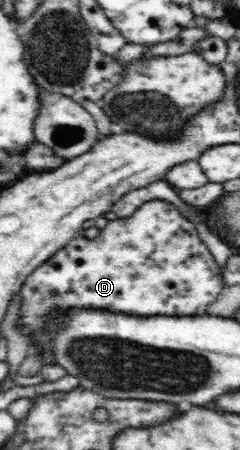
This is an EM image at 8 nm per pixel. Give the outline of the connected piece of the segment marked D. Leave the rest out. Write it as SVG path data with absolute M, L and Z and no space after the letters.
M154 199L140 205L130 217L109 220L93 239L85 236L72 238L30 273L19 290L18 322L22 328L30 330L31 338L42 333L49 315L56 310L108 310L142 317L199 316L207 313L208 305L224 286L218 264L198 235L196 226L174 204Z

